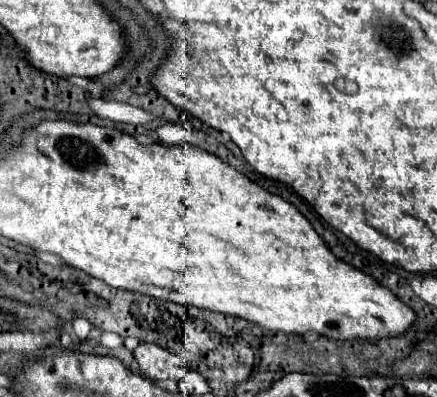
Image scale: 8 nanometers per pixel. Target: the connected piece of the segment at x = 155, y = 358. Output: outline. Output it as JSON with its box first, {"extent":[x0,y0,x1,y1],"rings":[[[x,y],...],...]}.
{"extent":[134,343,188,381],"rings":[[[140,343],[134,349],[134,359],[138,361],[142,375],[146,375],[152,381],[168,381],[168,379],[180,381],[188,369],[184,359],[152,343]]]}

